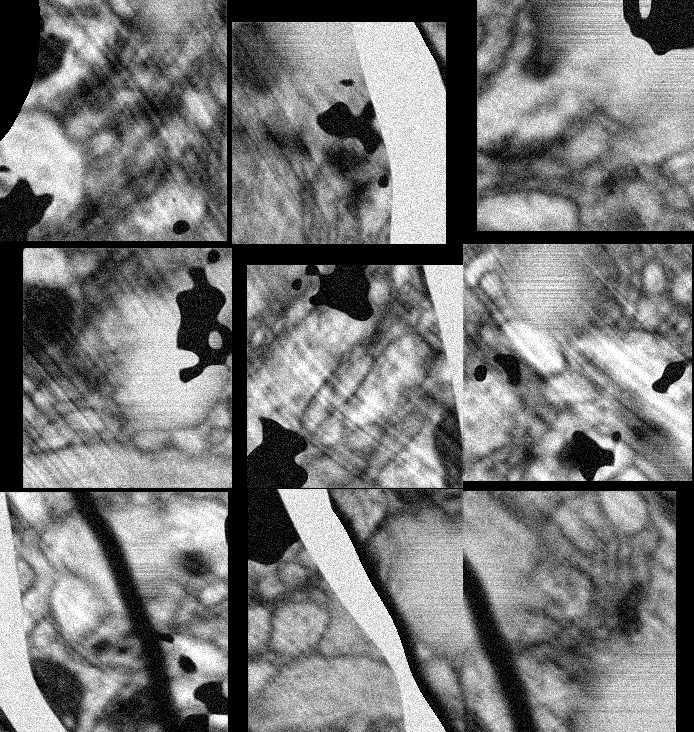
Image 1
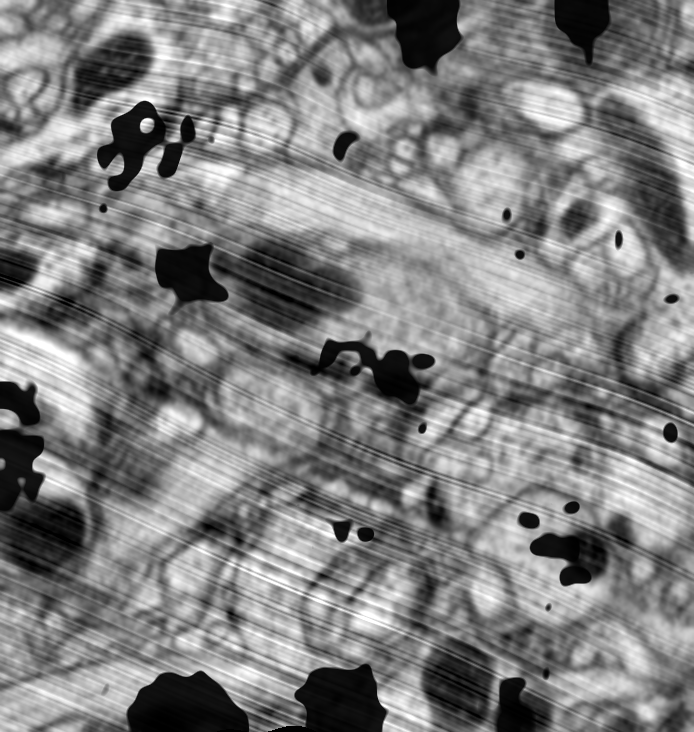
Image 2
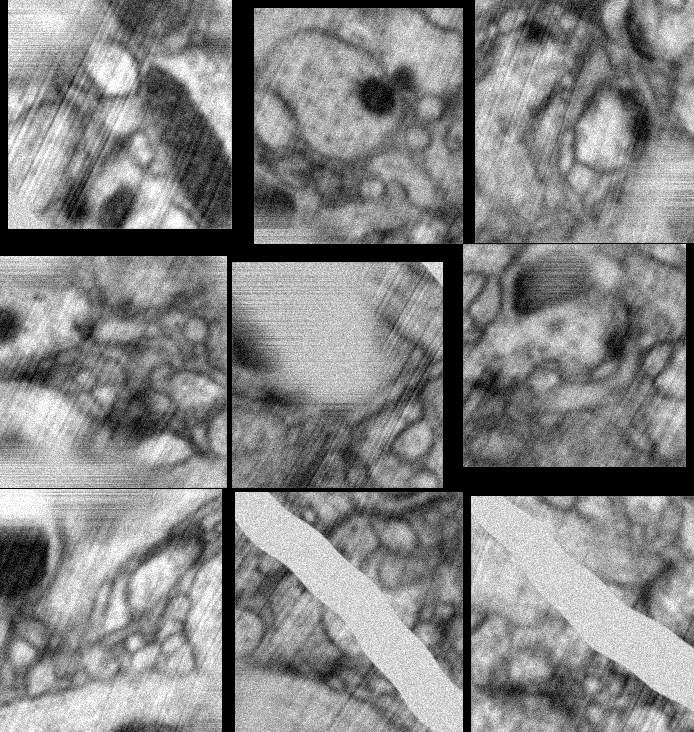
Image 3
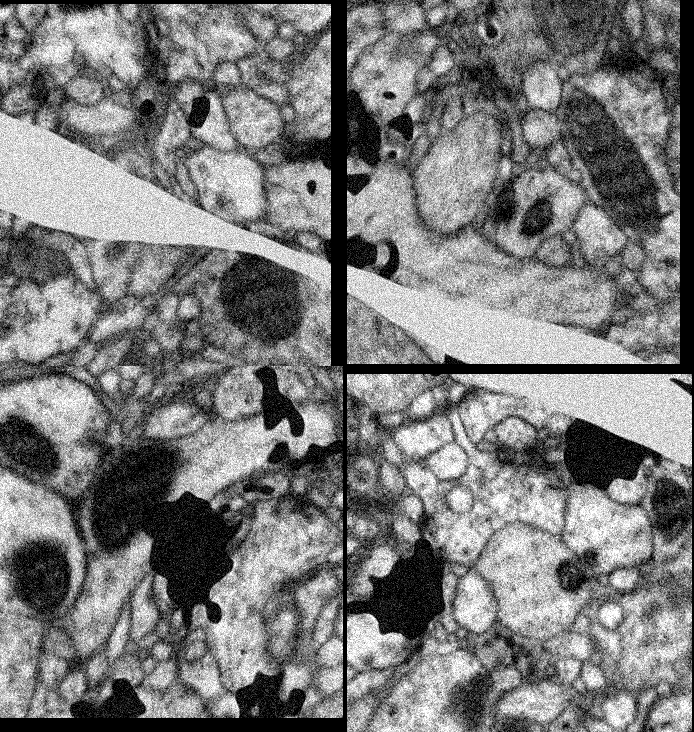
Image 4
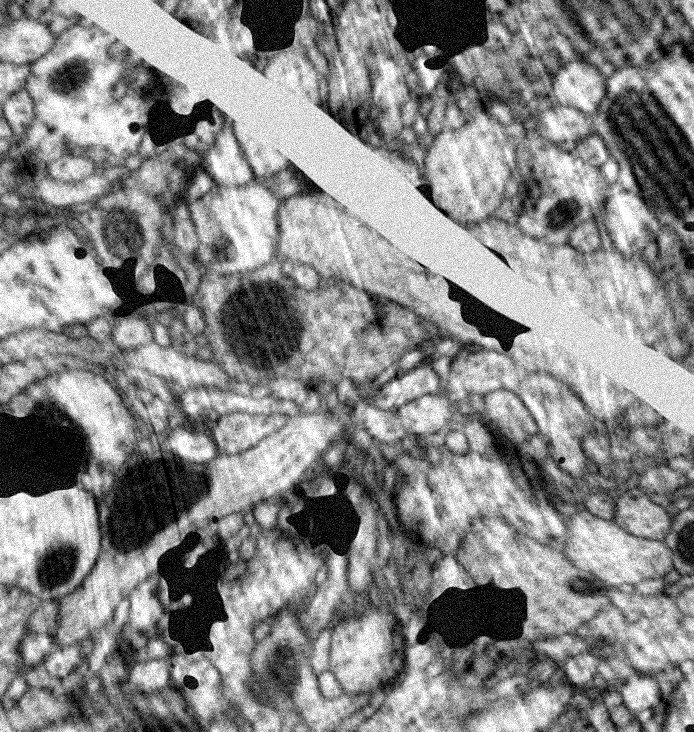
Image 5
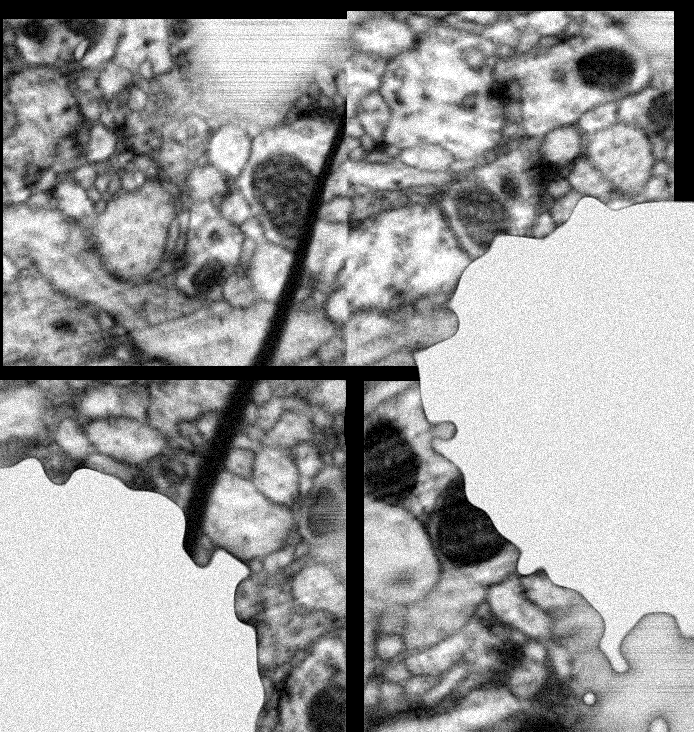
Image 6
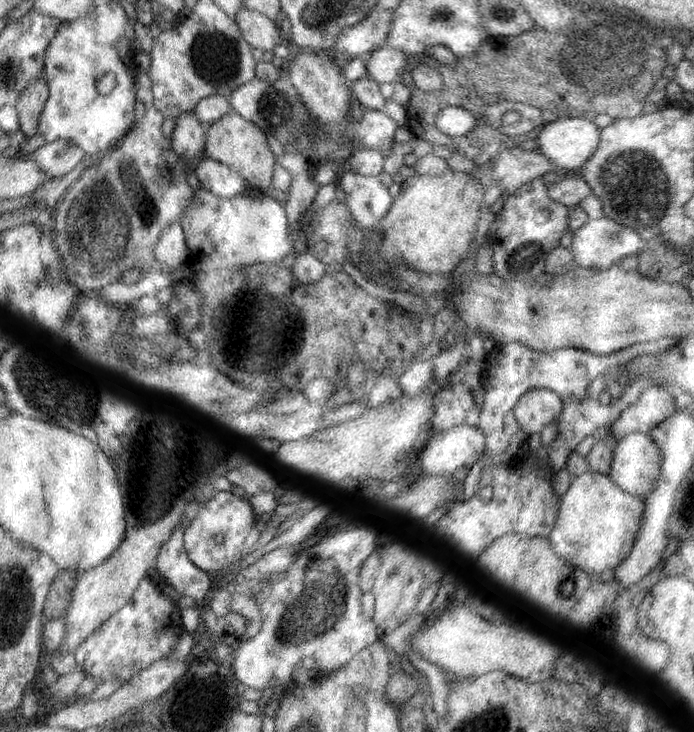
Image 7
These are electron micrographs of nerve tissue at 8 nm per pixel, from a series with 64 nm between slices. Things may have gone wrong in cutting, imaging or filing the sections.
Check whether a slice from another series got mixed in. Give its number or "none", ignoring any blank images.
none

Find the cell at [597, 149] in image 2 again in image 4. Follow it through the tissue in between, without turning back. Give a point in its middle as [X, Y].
[539, 130]

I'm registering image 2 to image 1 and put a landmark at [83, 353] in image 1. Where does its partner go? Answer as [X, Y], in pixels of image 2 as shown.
[92, 568]

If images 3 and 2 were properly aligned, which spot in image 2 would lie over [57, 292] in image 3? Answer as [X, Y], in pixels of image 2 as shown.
[70, 239]

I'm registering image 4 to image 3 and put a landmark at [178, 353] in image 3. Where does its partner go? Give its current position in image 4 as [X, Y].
[172, 337]

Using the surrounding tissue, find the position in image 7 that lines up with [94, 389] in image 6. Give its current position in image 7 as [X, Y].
[436, 400]

